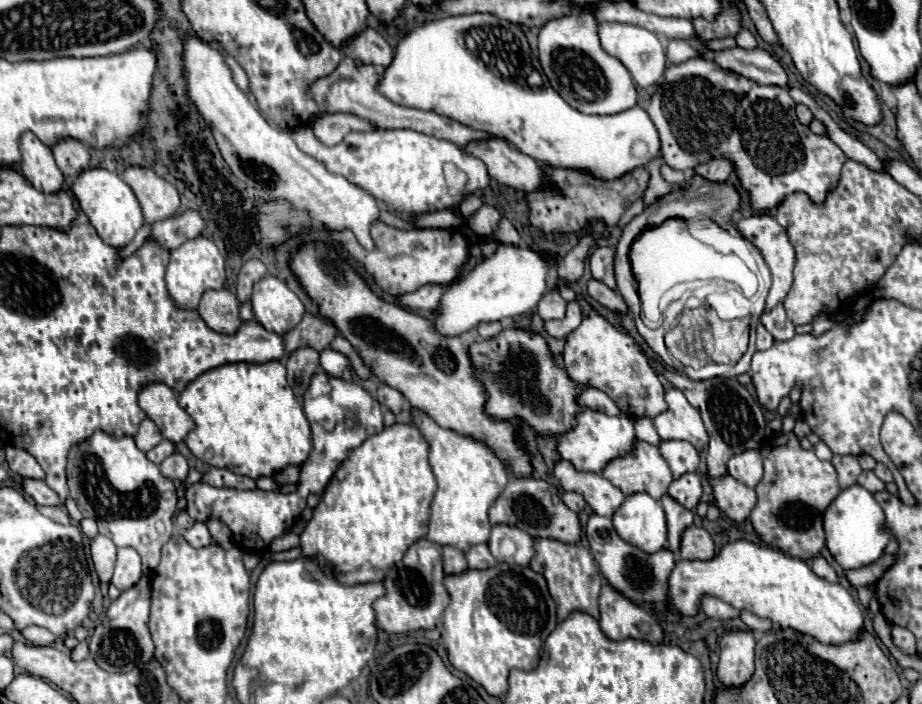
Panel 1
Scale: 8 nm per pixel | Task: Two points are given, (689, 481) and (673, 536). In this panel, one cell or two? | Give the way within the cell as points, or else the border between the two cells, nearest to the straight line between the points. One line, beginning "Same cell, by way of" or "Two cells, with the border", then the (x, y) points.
Two cells, with the border (668, 492), (668, 495), (678, 501), (682, 507), (694, 511)

